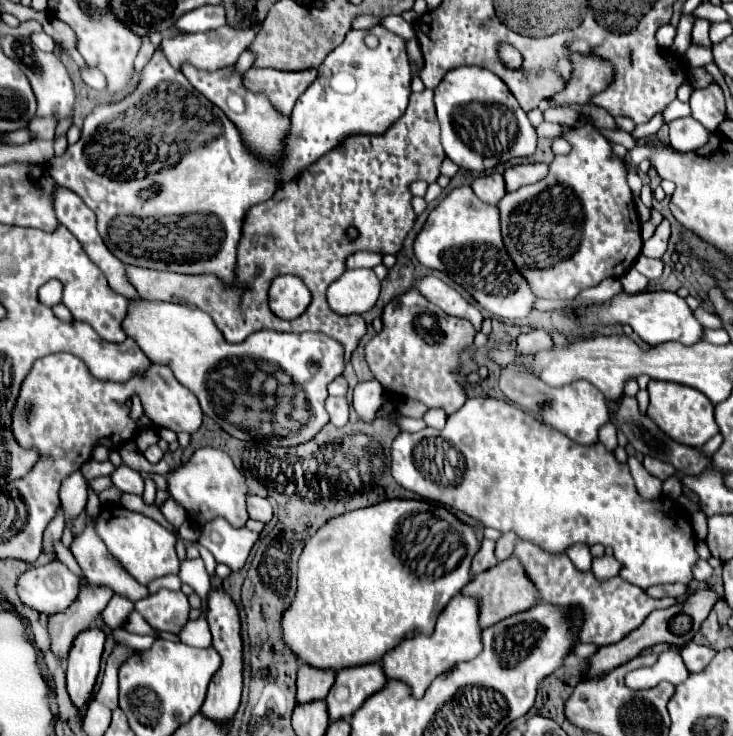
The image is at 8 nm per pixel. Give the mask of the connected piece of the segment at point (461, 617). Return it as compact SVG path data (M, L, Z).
M456 594L456 598L452 598L448 602L448 606L440 612L440 618L436 622L434 632L430 636L418 636L412 644L408 638L398 648L390 650L382 658L382 670L388 680L406 682L412 690L412 696L420 698L436 676L446 674L446 670L452 670L452 666L456 666L458 662L474 658L482 650L480 632L482 630L478 628L478 602L476 602L476 598Z

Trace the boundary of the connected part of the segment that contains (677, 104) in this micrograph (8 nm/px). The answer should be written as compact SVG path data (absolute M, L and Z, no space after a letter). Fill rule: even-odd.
M674 100L670 106L666 106L664 110L664 118L670 122L674 118L682 118L682 116L690 116L690 106L686 102L680 102L680 100Z

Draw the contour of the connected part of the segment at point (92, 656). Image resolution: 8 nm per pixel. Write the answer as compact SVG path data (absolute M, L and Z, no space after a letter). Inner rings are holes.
M86 630L78 634L74 646L68 656L66 678L68 678L68 694L78 712L86 712L92 700L92 690L100 670L100 656L104 650L104 632L102 630Z

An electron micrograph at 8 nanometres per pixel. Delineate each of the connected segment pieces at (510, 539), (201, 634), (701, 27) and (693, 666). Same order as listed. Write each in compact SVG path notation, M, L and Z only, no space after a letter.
M512 532L500 536L500 540L496 542L496 558L498 558L498 562L506 560L506 558L512 554L516 540L518 540L518 538L516 538L516 534L512 534Z
M200 606L200 618L196 620L190 620L184 630L178 634L182 642L190 644L190 646L200 646L200 648L206 648L210 646L210 630L208 630L208 622L204 618L204 606Z
M698 20L694 24L694 30L692 30L692 44L704 46L704 48L712 48L712 42L708 38L708 28L710 28L708 20Z
M688 642L682 650L680 650L684 662L686 662L686 668L690 672L700 672L704 670L704 666L716 656L716 650L708 648L708 646L700 646L700 644L694 644L694 642Z

